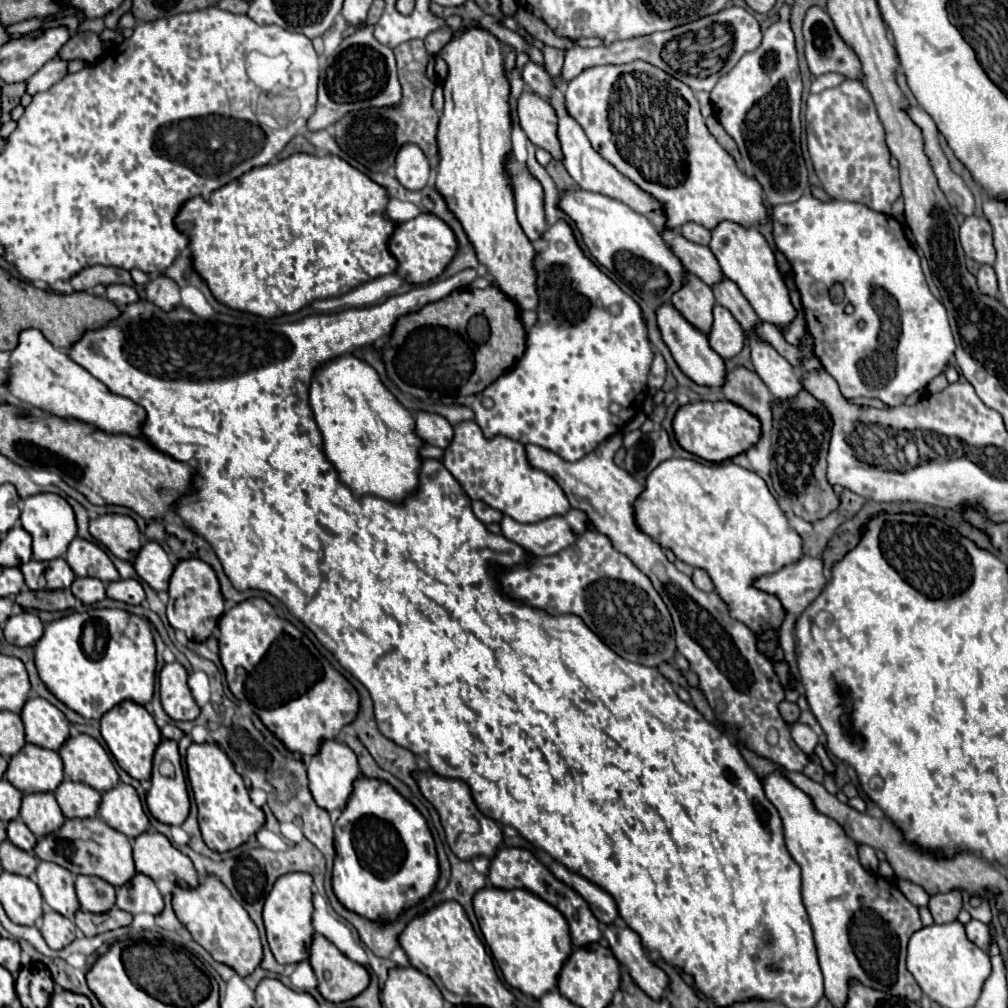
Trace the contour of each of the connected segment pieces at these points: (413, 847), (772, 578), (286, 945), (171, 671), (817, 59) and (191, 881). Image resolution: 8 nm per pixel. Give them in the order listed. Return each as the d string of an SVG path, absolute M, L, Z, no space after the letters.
M358 777L354 781L348 805L342 809L334 825L334 847L336 847L336 859L334 859L332 887L338 901L346 909L360 913L372 921L396 919L404 909L428 897L436 885L438 859L428 823L422 817L422 813L386 781L368 777Z
M804 555L798 563L786 565L786 567L782 567L778 573L764 575L764 577L760 577L760 579L754 583L758 589L776 595L776 597L782 601L786 613L788 613L786 619L784 619L784 623L782 623L782 629L780 629L780 647L782 647L782 651L784 651L784 659L788 661L792 675L798 673L798 671L796 671L796 653L794 653L794 623L796 623L796 619L800 617L800 613L802 613L802 611L822 593L822 589L826 587L828 579L824 577L822 569L824 569L824 561L822 561L820 557Z
M286 873L272 887L264 903L264 925L268 935L268 945L278 963L300 963L310 957L312 945L312 877L308 873Z
M180 663L164 665L158 681L162 707L174 721L194 721L200 715L200 707L188 687L188 673Z
M814 5L806 11L804 15L804 25L802 25L802 35L804 35L804 53L806 53L806 61L808 61L808 69L814 77L824 75L824 73L840 73L846 79L864 79L862 75L862 65L860 59L856 57L854 49L838 35L832 19L828 17L828 13Z
M148 831L132 841L136 869L158 881L166 877L174 885L182 885L184 889L196 887L200 877L192 865L192 861L182 855L172 843L158 831Z

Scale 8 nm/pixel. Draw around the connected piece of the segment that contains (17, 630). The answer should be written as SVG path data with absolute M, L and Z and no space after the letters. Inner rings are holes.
M34 613L14 615L6 621L6 627L4 627L6 641L18 647L34 645L42 637L42 633L44 633L44 625Z

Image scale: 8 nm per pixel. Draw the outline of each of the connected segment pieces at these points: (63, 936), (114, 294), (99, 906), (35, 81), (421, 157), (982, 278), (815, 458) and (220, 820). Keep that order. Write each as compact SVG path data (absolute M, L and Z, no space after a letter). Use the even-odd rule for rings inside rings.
M46 911L44 913L40 931L42 931L46 943L56 951L70 945L78 935L76 925L68 917L64 917L64 915L56 913L56 911Z
M110 285L108 287L108 299L124 307L124 305L140 301L140 295L136 293L136 289L132 289L128 285Z
M76 875L76 895L84 911L106 913L116 903L116 889L100 877Z
M52 59L52 61L48 61L40 71L36 71L28 81L26 81L26 93L30 93L30 95L36 95L36 93L40 93L40 91L46 91L46 89L50 89L54 83L58 83L66 73L68 73L68 69L66 69L66 61L62 61L62 59Z
M404 145L400 149L396 157L396 177L410 191L420 191L426 187L430 177L430 165L420 147Z
M982 265L980 271L978 271L978 275L976 275L976 279L978 279L978 287L980 287L980 291L984 295L990 295L990 297L998 295L996 273L994 273L994 269L990 265Z
M804 387L796 397L788 401L772 399L772 483L774 491L782 499L784 507L804 521L818 521L834 513L840 499L826 481L826 453L832 433L832 417L816 397L812 397Z
M192 743L186 753L186 767L188 767L188 781L194 791L194 799L198 805L198 823L204 837L204 843L218 853L230 851L240 847L254 835L266 821L262 809L258 809L250 797L242 777L236 773L232 761L226 757L222 749L216 745L198 745Z

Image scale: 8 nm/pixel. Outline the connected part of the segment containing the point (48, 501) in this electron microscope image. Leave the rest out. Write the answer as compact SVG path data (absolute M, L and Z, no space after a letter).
M38 493L24 499L24 509L20 515L22 527L32 535L32 557L36 561L50 561L56 557L62 557L70 545L70 541L76 537L76 519L72 507L54 493Z

